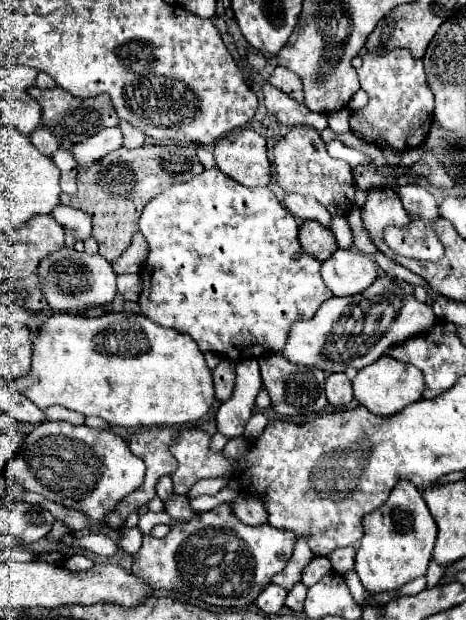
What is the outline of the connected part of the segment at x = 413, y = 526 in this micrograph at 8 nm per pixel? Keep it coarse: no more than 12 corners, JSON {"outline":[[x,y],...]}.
{"outline":[[417,487],[363,519],[355,571],[369,593],[425,575],[437,525]]}

